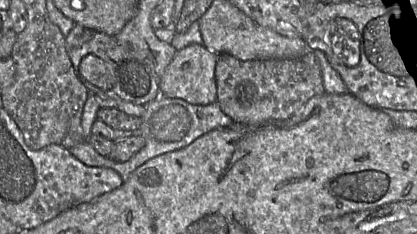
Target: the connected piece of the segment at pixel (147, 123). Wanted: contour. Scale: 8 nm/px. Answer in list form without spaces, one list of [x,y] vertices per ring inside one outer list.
[[[159,96],[145,105],[145,113],[141,117],[141,125],[136,132],[133,132],[140,134],[145,139],[145,145],[128,161],[116,162],[99,154],[87,140],[72,147],[69,151],[87,166],[108,167],[115,170],[125,183],[130,174],[148,160],[182,149],[211,130],[229,128],[234,126],[234,124],[233,120],[222,111],[218,101],[209,105],[194,105],[183,99]]]

